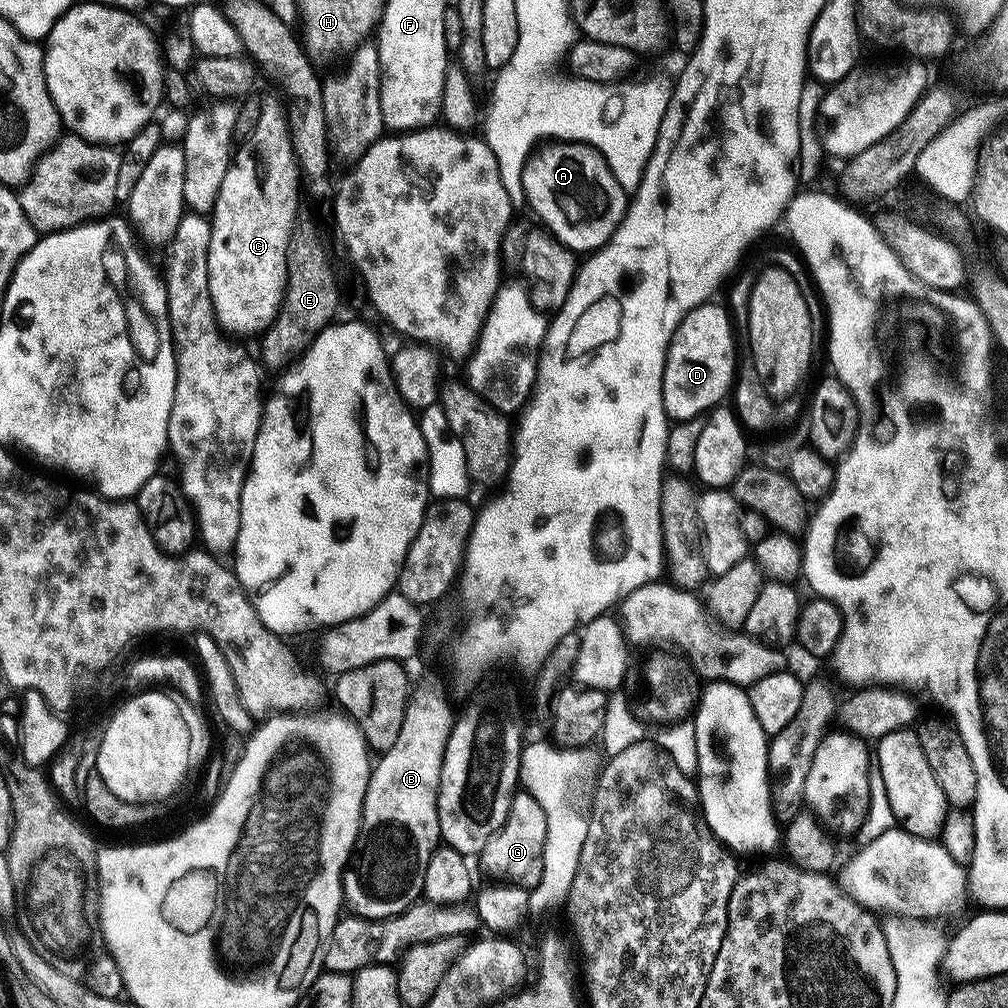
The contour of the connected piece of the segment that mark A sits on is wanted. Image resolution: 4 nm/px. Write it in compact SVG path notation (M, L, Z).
M548 142L540 147L544 146L525 160L518 183L524 187L524 196L537 218L559 243L561 240L573 248L568 249L573 253L591 254L608 243L622 222L630 203L629 193L614 178L603 154L591 144Z

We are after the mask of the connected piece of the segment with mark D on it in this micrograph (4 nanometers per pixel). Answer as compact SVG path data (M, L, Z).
M717 302L699 304L682 318L676 327L672 340L668 343L668 356L664 359L664 381L662 394L664 395L664 410L673 421L692 420L696 415L707 413L717 407L724 395L729 395L734 384L734 377L738 371L738 347L732 337L732 320L728 312Z

